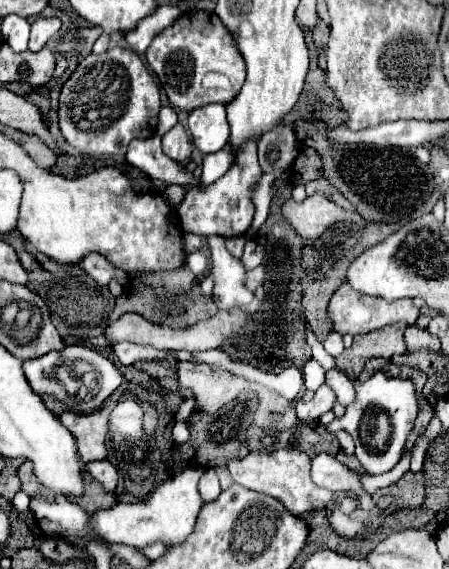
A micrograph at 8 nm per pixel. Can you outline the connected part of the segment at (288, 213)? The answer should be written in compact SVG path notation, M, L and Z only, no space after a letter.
M322 194L308 196L304 202L286 200L282 204L282 214L296 228L296 232L308 240L320 238L326 228L338 222L356 222L362 226L368 224L358 212L346 212Z

